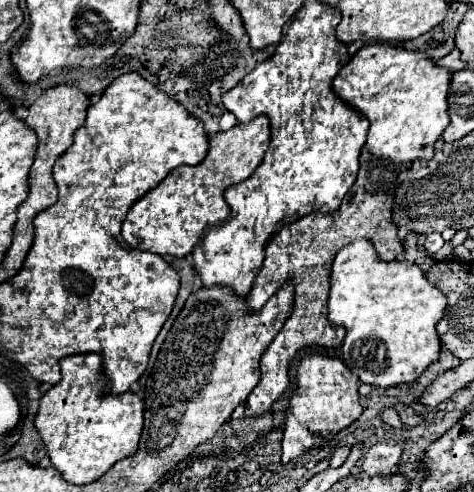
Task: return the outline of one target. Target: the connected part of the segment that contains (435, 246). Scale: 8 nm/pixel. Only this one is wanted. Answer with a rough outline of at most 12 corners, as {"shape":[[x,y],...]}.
{"shape":[[441,233],[425,236],[426,250],[434,254],[445,243]]}

